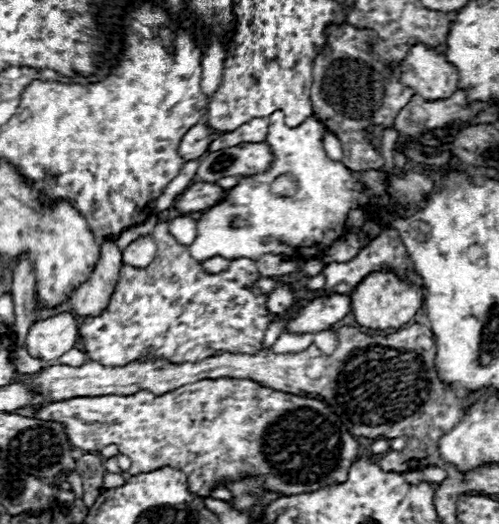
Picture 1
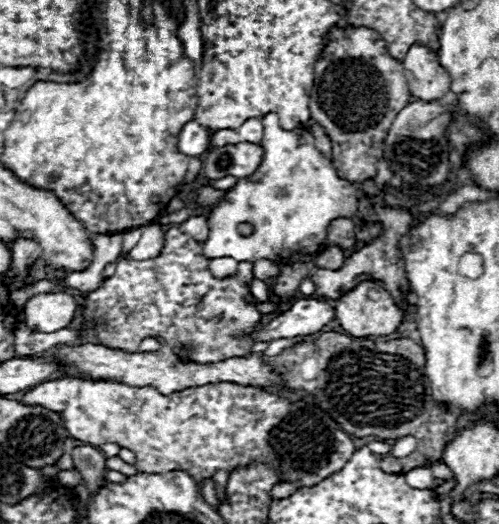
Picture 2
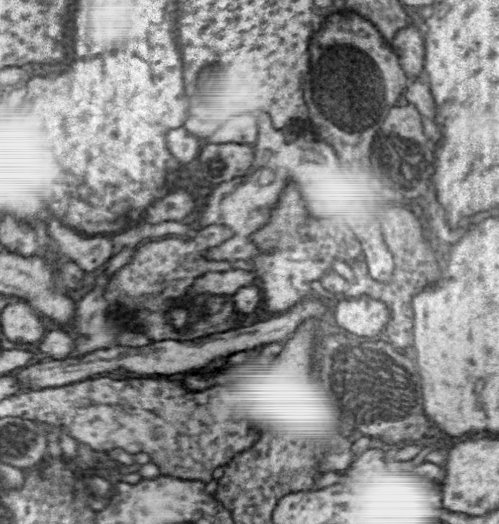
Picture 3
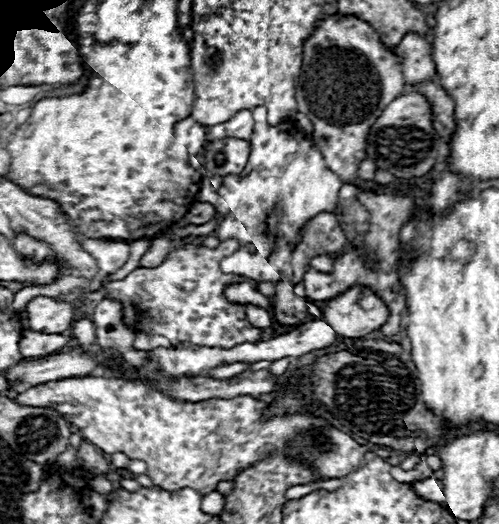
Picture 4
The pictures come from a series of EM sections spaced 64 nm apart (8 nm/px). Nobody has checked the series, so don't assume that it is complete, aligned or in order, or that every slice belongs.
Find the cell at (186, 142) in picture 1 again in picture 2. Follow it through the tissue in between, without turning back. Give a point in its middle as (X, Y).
(193, 140)

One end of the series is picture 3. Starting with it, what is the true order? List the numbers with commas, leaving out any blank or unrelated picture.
3, 4, 2, 1

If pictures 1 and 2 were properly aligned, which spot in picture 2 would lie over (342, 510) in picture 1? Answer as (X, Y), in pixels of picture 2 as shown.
(343, 508)

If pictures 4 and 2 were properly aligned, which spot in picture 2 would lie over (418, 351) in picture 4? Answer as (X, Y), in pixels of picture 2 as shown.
(426, 355)

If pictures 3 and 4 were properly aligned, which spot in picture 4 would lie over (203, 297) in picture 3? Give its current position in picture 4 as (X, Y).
(217, 304)

